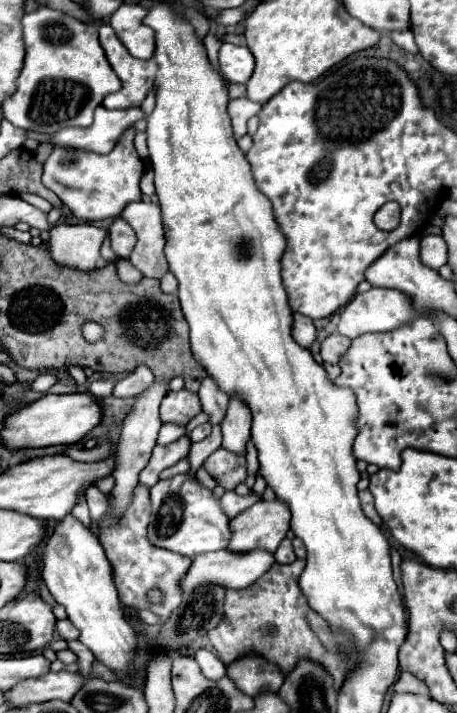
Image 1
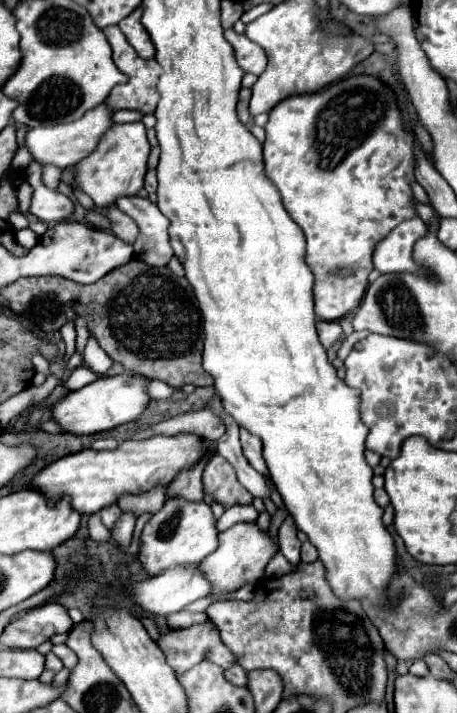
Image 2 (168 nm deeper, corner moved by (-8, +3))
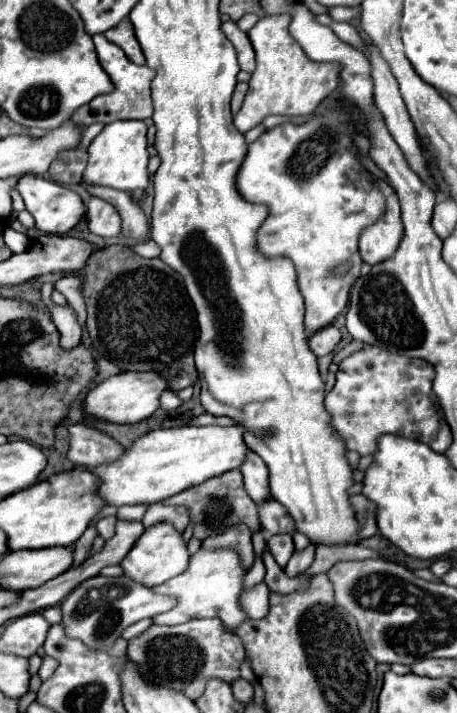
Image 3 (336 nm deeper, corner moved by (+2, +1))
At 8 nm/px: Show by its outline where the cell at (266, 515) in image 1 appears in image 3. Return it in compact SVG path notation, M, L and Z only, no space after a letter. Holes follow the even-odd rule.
M199 548L189 562L189 568L167 580L165 584L153 588L159 594L169 594L175 596L179 602L173 610L157 614L153 620L155 624L183 624L189 622L193 618L221 618L223 624L227 628L235 628L237 624L241 624L247 616L237 608L237 598L243 590L243 580L245 580L245 566L241 564L241 556L237 556L237 552L231 550L215 550L215 548Z

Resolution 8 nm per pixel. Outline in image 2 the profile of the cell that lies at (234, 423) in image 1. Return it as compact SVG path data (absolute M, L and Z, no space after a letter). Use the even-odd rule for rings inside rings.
M241 430L241 446L243 446L243 454L245 454L245 458L249 460L249 464L251 464L259 474L267 476L269 470L267 470L267 466L265 466L263 456L261 456L261 442L259 442L259 438L255 438L255 436L247 434L245 430Z

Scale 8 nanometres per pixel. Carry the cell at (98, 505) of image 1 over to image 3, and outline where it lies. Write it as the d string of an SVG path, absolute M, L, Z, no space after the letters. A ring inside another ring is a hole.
M105 516L105 518L99 518L95 522L95 528L101 534L101 538L109 540L113 536L113 532L115 532L115 524L117 524L117 518L115 516Z

